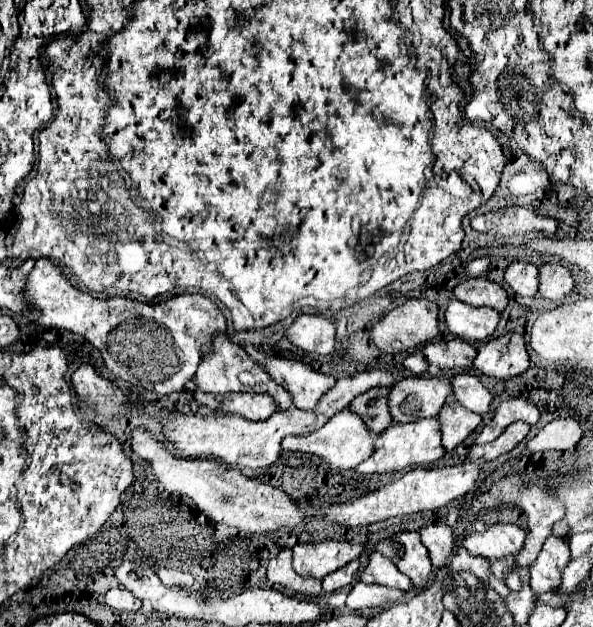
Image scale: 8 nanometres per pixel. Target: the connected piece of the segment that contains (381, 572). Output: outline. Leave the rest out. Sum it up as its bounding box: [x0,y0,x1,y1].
[360,552,412,590]

